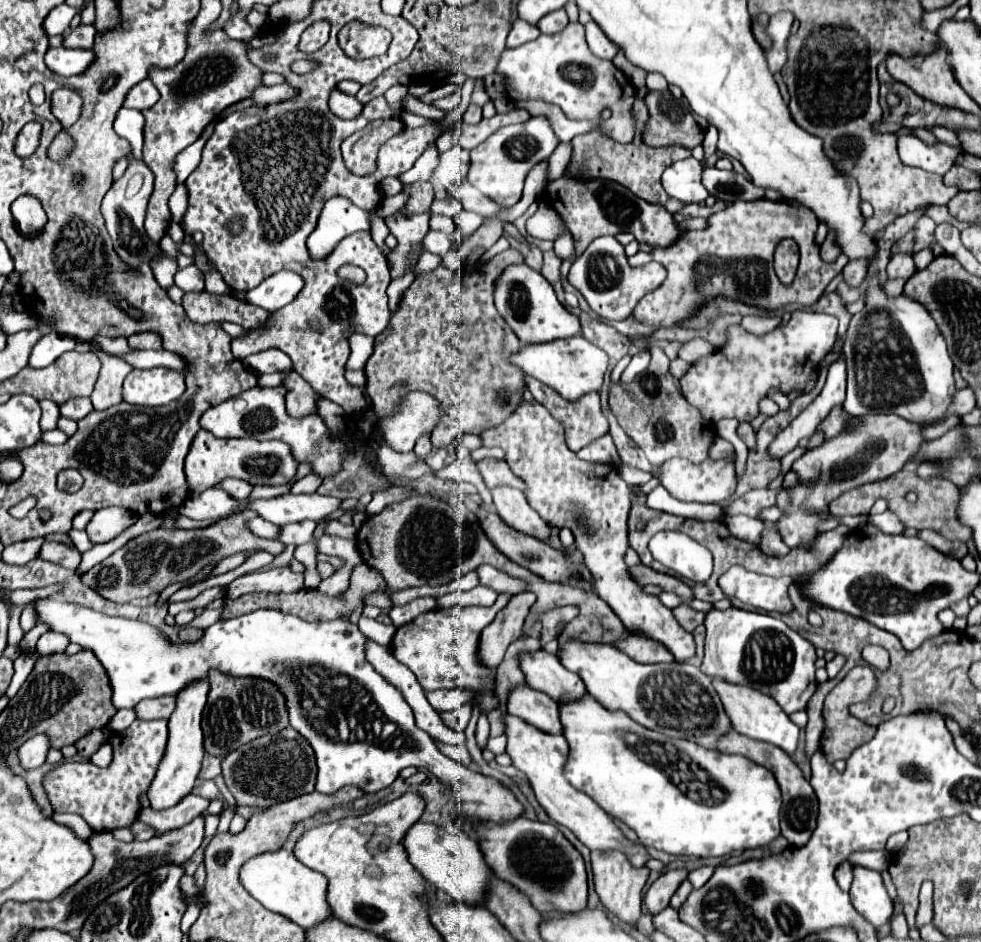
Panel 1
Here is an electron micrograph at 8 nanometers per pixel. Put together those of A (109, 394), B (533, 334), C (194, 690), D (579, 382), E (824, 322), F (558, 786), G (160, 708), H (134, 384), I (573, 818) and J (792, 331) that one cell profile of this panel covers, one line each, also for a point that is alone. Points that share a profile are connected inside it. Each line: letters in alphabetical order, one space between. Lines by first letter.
A
B
C
D
E J
F I
G
H

